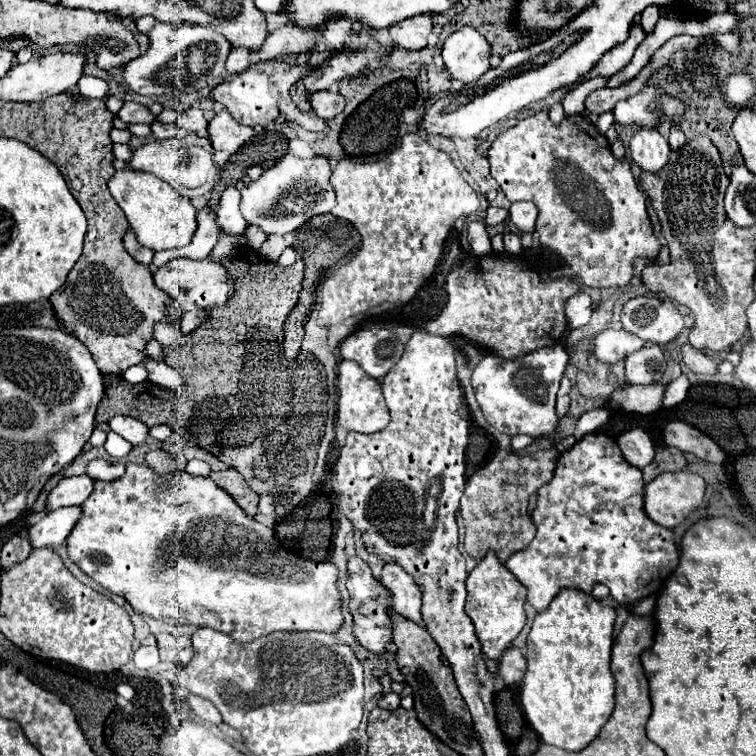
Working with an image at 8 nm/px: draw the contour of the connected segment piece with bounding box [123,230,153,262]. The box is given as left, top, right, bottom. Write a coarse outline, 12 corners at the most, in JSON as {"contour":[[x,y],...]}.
{"contour":[[133,230],[125,234],[127,252],[137,262],[151,262],[153,250],[141,246]]}

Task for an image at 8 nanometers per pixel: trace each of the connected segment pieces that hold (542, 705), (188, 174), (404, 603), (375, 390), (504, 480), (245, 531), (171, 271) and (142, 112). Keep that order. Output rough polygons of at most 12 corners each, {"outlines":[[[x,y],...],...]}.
{"outlines":[[[559,592],[527,638],[524,715],[583,750],[615,708],[615,608]],[[195,134],[153,140],[131,168],[201,198],[219,182],[213,148]],[[385,564],[381,584],[393,610],[421,622],[421,592],[399,564]],[[339,364],[337,424],[373,434],[389,424],[381,386]],[[557,448],[497,450],[467,480],[465,550],[505,562],[529,546],[529,496]],[[209,478],[95,482],[69,558],[239,644],[343,626],[337,566]],[[179,256],[153,276],[179,304],[213,308],[233,296],[225,268]],[[125,102],[117,116],[123,122],[151,124],[155,116],[139,102]]]}

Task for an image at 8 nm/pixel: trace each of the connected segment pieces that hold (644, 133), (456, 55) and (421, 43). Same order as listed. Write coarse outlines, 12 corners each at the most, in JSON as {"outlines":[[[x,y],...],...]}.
{"outlines":[[[639,128],[629,154],[641,170],[667,164],[669,142],[657,128]],[[471,26],[443,44],[451,78],[475,82],[491,68],[489,42]],[[419,14],[389,26],[393,42],[421,50],[431,34],[431,16]]]}

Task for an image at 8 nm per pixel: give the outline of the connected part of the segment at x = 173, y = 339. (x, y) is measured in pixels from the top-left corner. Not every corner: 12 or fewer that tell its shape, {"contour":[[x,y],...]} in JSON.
{"contour":[[157,324],[155,340],[177,346],[181,334],[173,324]]}

